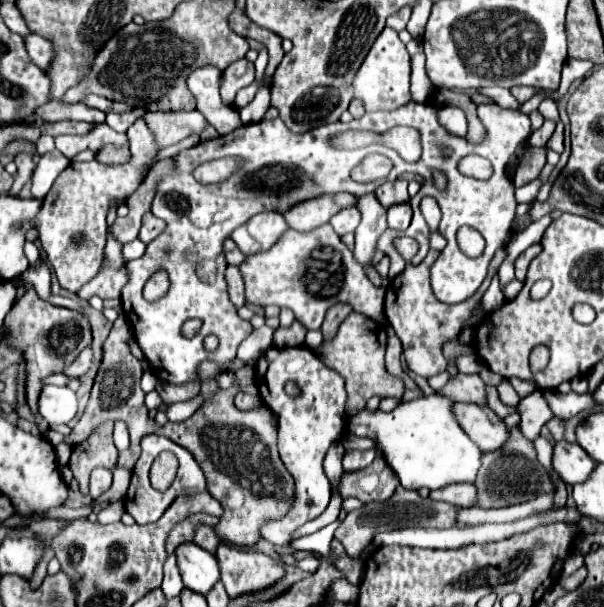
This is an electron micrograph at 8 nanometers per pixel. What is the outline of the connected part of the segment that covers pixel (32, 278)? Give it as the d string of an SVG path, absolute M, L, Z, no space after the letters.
M44 262L39 264L38 268L32 268L32 266L30 266L30 268L20 276L20 280L21 285L31 283L39 298L42 300L46 300L50 302L50 304L54 304L54 306L62 306L62 308L76 310L76 312L80 312L80 314L86 316L84 308L82 308L78 302L74 302L74 300L70 300L70 298L64 298L64 296L54 296L51 293L50 270Z

